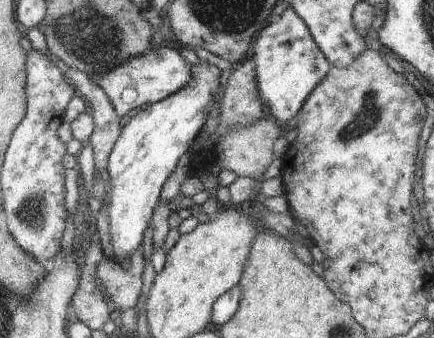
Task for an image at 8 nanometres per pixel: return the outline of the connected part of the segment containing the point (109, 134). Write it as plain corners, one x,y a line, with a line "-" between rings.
51,53
47,57
63,73
76,95
86,101
88,111
94,120
93,134
89,137
88,143
95,154
96,172
105,176
109,155
121,135
121,118
115,113
107,95
91,81
89,75
67,66

